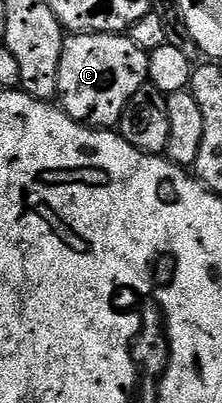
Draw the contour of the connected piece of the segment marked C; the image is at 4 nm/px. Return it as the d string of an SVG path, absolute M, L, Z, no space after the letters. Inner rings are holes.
M73 33L66 38L63 45L63 53L59 61L59 81L57 82L57 93L59 96L60 106L75 120L76 123L83 123L98 129L113 129L120 124L123 109L127 109L127 101L131 101L131 97L135 97L135 93L141 87L146 86L149 77L149 57L143 50L139 49L139 45L135 45L135 41L129 39L128 34L120 35L90 35L88 33Z

